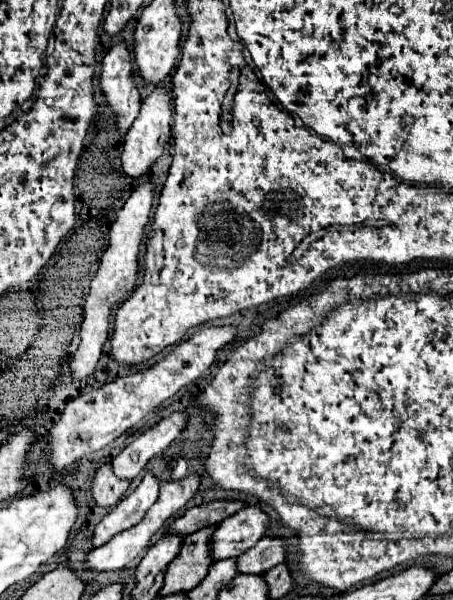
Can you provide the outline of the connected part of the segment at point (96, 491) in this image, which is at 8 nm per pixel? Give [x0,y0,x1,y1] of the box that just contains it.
[93,463,129,507]

